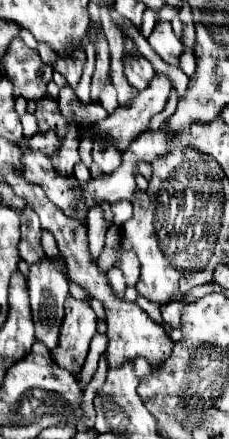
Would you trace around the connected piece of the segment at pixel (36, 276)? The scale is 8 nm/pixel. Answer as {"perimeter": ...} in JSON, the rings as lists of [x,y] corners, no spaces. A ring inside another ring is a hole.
{"perimeter":[[[44,257],[40,263],[30,267],[30,275],[28,275],[28,293],[30,293],[30,305],[32,305],[32,319],[36,327],[36,339],[44,343],[48,351],[52,351],[58,343],[60,323],[64,319],[64,301],[68,297],[68,279],[60,269],[62,263],[64,263],[62,257],[54,257],[54,259]]]}

